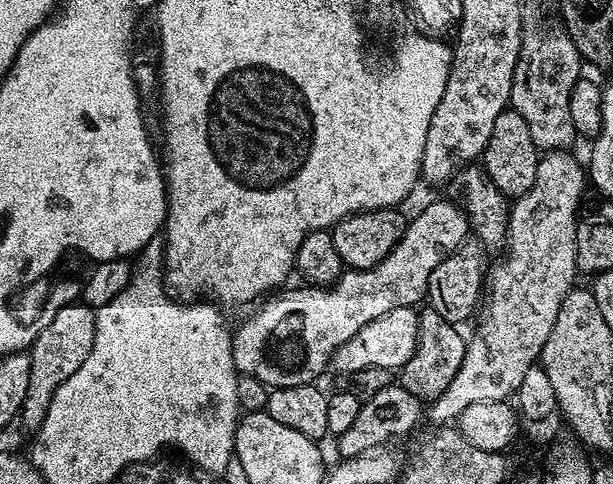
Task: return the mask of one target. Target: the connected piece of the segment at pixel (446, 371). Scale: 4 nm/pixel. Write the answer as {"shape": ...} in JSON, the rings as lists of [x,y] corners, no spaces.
{"shape":[[[429,308],[423,309],[418,315],[416,348],[410,359],[402,365],[402,369],[397,371],[397,385],[402,386],[408,393],[426,404],[438,398],[440,392],[444,392],[444,388],[448,388],[448,384],[452,384],[456,372],[460,372],[460,364],[464,364],[467,339],[464,334],[462,338],[462,334],[458,330],[461,329],[455,323],[444,320],[444,316],[440,316],[440,312]]]}

